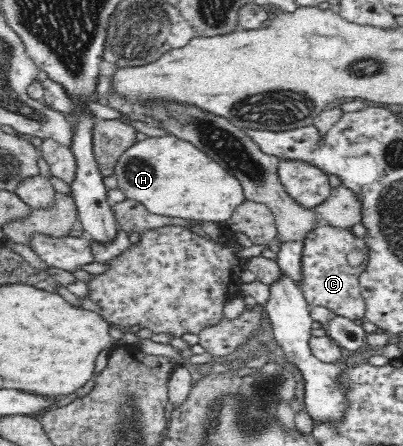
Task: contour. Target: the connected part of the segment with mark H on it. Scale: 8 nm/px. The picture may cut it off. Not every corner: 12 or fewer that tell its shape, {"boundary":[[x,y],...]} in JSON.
{"boundary":[[189,141],[131,145],[118,189],[154,215],[225,222],[240,182]]}

